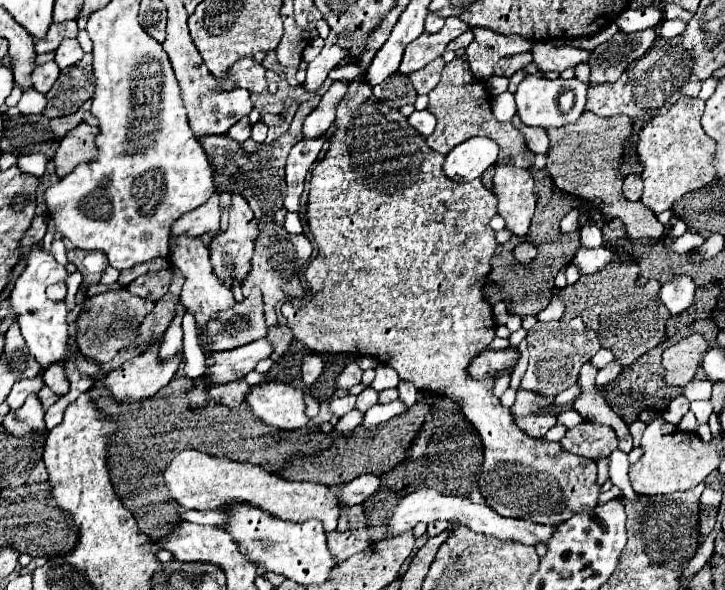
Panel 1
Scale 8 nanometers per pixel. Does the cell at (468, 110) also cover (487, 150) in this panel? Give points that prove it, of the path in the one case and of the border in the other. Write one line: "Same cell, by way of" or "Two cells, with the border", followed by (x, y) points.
Two cells, with the border (480, 178), (467, 183), (458, 183), (447, 178), (442, 167), (444, 157), (461, 142), (480, 136), (497, 142), (500, 148), (500, 160)

